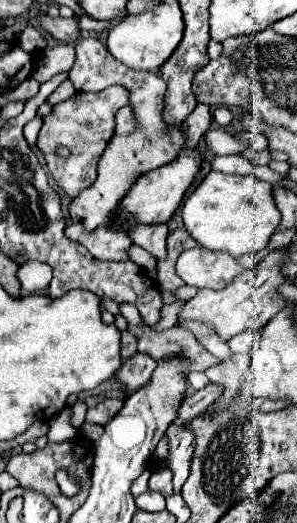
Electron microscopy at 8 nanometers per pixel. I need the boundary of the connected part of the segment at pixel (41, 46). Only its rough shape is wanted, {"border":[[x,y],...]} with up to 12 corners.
{"border":[[26,27],[17,44],[27,52],[42,51],[47,42],[40,30]]}

